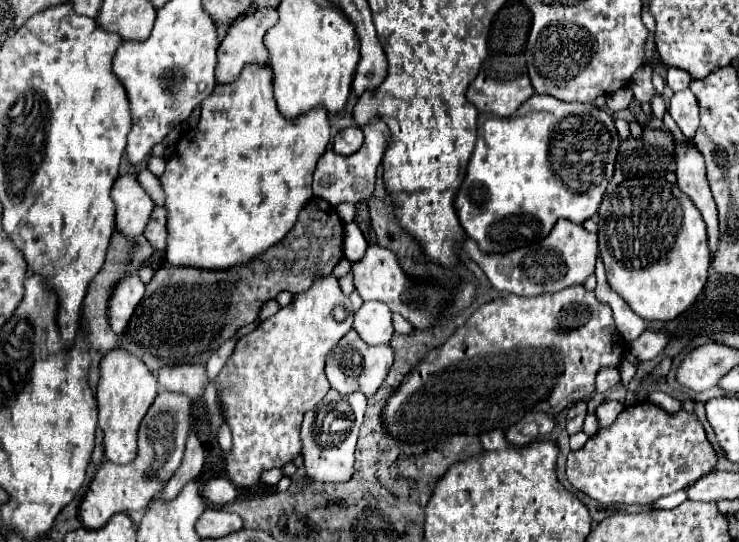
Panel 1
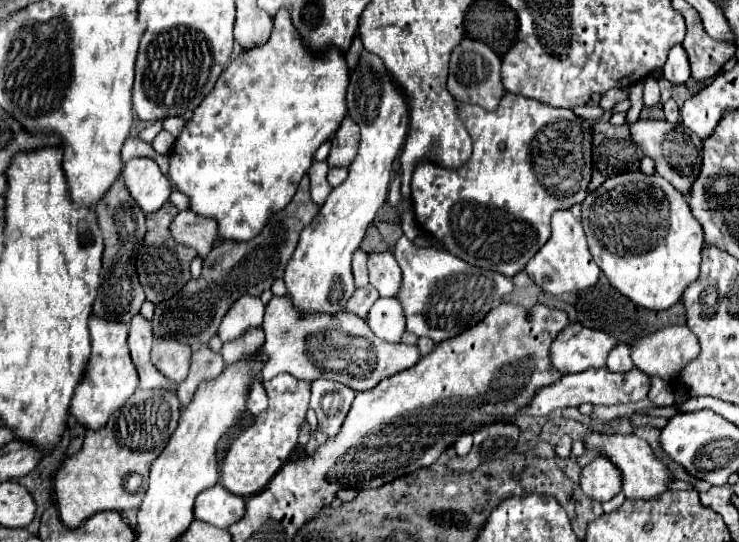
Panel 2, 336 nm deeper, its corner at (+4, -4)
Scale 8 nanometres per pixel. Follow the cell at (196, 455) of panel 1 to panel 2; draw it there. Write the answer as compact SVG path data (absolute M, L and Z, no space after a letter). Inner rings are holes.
M200 347L200 349L192 355L192 367L190 367L188 377L184 379L184 383L178 385L178 391L176 391L176 393L178 393L180 405L186 407L186 405L192 401L194 393L198 391L198 387L200 387L204 381L216 379L222 371L224 371L222 355L210 351L208 347Z

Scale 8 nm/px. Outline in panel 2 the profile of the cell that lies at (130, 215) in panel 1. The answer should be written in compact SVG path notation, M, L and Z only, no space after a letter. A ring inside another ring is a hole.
M148 157L130 159L122 169L122 177L128 193L146 215L158 211L172 191L166 175Z

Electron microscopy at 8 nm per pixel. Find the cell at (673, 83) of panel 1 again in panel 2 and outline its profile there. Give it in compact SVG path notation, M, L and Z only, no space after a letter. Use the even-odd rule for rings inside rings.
M682 45L672 47L662 73L674 87L684 85L690 79L690 65L688 65L688 57L686 57L686 51Z

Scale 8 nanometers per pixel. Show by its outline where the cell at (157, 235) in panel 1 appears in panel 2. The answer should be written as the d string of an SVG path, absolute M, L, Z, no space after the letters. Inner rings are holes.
M180 211L170 223L172 239L180 245L192 247L200 253L200 257L208 255L212 245L216 243L216 225L212 219L200 219L192 215L192 211Z

